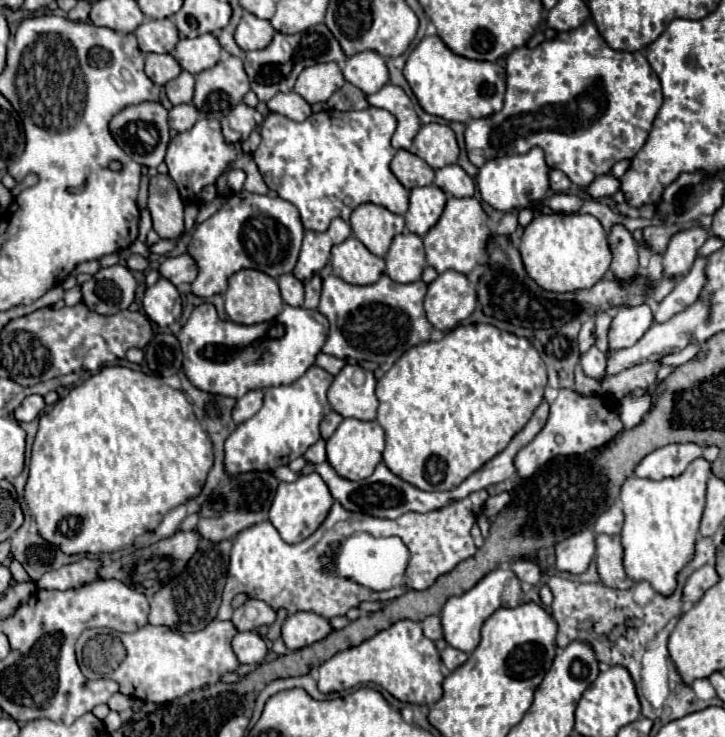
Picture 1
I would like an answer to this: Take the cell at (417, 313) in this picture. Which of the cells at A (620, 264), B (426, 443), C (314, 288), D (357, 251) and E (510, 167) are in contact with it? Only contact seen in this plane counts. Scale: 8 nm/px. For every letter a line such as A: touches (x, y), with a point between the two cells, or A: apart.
A: apart
B: touches (405, 351)
C: touches (320, 293)
D: touches (354, 283)
E: apart

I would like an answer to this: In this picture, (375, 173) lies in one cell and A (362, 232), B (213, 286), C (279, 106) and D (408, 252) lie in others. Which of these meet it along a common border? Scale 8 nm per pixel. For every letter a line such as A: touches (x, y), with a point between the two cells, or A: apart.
A: touches (377, 205)
B: touches (296, 208)
C: touches (289, 118)
D: apart

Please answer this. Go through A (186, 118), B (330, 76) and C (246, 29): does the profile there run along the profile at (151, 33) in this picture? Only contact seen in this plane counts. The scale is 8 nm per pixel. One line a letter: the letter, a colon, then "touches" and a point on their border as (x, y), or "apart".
A: apart
B: apart
C: apart

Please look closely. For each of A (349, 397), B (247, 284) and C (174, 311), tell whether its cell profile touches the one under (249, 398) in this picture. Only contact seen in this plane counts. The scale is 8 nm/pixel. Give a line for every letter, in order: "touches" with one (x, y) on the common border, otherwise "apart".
A: apart
B: apart
C: apart

